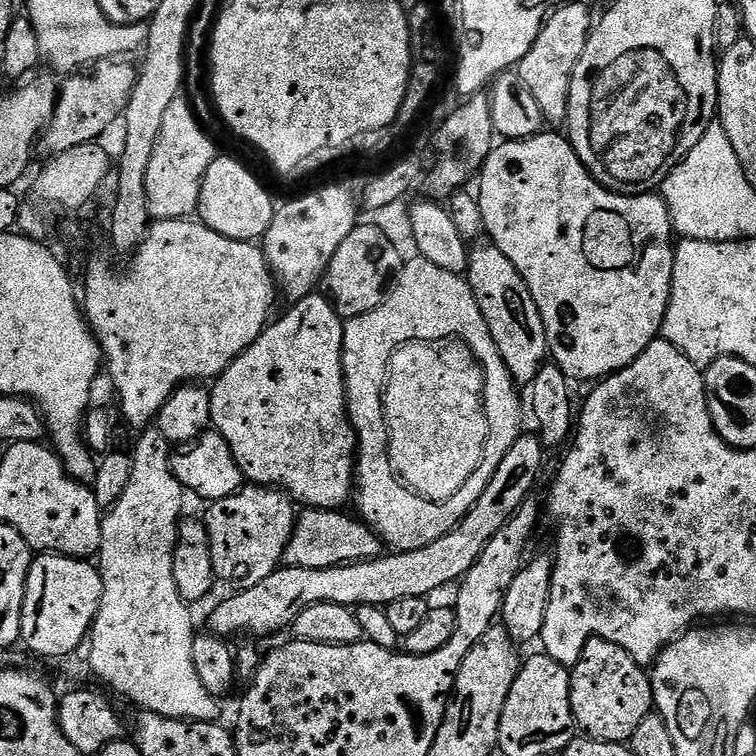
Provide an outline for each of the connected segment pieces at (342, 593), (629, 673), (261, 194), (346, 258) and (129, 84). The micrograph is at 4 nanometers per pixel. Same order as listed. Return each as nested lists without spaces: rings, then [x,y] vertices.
[[[532,432],[530,434],[521,433],[521,436],[515,440],[514,446],[506,452],[506,457],[502,458],[502,462],[499,463],[498,470],[495,471],[494,478],[488,483],[486,490],[482,490],[478,502],[474,502],[470,511],[449,532],[442,534],[442,538],[430,542],[430,546],[422,546],[413,552],[393,551],[388,554],[392,556],[381,554],[375,560],[359,560],[356,564],[339,564],[333,568],[323,568],[322,570],[281,566],[274,574],[270,574],[270,578],[262,578],[262,582],[258,582],[258,586],[237,591],[237,596],[222,601],[213,610],[212,617],[208,620],[209,626],[212,627],[209,628],[211,635],[233,638],[232,636],[240,636],[245,632],[248,636],[272,636],[275,632],[282,631],[283,628],[291,629],[295,625],[298,614],[302,614],[302,610],[306,610],[318,602],[334,602],[338,606],[346,606],[351,609],[362,604],[387,606],[397,598],[431,597],[432,592],[438,591],[439,588],[444,588],[447,584],[452,583],[455,585],[463,580],[464,575],[476,565],[478,558],[482,558],[482,550],[486,550],[486,546],[490,546],[490,538],[494,538],[494,534],[498,534],[498,530],[502,530],[502,526],[506,526],[506,522],[510,522],[510,518],[516,513],[518,506],[522,506],[524,499],[533,495],[535,488],[532,487],[535,486],[536,478],[540,474],[544,455],[546,455],[546,450],[539,435]]]
[[[591,640],[582,650],[582,658],[571,669],[572,685],[570,702],[576,719],[576,727],[585,737],[604,740],[607,744],[622,744],[631,741],[634,730],[653,711],[652,682],[649,673],[622,646],[605,640]]]
[[[217,155],[214,162],[210,162],[210,170],[206,172],[203,182],[202,194],[200,195],[199,219],[210,230],[222,234],[231,240],[246,240],[249,242],[259,241],[270,230],[274,203],[272,196],[260,185],[260,180],[244,164],[239,164],[232,156]]]
[[[357,223],[328,264],[327,291],[336,306],[336,312],[343,319],[349,320],[376,309],[388,295],[403,265],[404,257],[378,225]]]
[[[124,58],[98,60],[91,69],[92,76],[72,74],[65,79],[68,80],[65,84],[59,85],[52,121],[40,133],[39,155],[41,152],[44,158],[51,158],[66,154],[66,150],[74,150],[74,146],[95,144],[115,120],[117,123],[123,117],[124,108],[130,102],[138,75],[137,65],[127,64],[128,62]]]

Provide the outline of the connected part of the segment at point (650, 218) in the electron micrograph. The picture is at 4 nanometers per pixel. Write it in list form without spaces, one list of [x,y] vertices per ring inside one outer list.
[[[541,130],[538,135],[525,140],[504,140],[497,143],[486,158],[484,167],[478,173],[478,181],[480,180],[478,199],[487,239],[496,244],[498,250],[502,250],[502,254],[506,254],[506,258],[510,258],[510,262],[514,262],[514,270],[518,270],[518,274],[522,274],[522,278],[534,298],[534,306],[538,306],[538,314],[542,314],[542,326],[546,326],[551,363],[560,367],[562,374],[566,374],[569,381],[599,382],[605,376],[611,376],[612,373],[621,372],[626,366],[630,366],[630,362],[634,362],[638,358],[638,354],[645,352],[650,346],[650,342],[654,342],[661,335],[674,278],[674,258],[676,257],[674,229],[663,195],[623,196],[621,192],[611,192],[609,188],[603,188],[588,173],[567,135],[560,133],[559,136],[556,132],[559,131]]]

